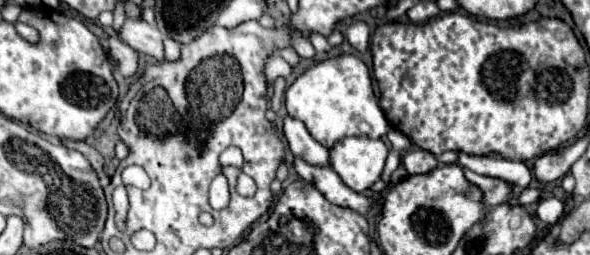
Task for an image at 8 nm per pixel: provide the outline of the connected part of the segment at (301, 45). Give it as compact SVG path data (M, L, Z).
M299 34L293 36L293 46L301 58L315 58L315 48L311 46L309 40L303 40Z

